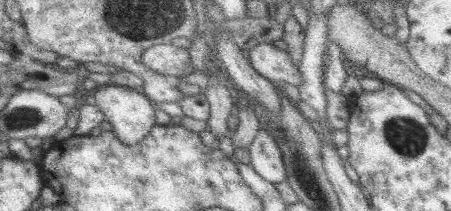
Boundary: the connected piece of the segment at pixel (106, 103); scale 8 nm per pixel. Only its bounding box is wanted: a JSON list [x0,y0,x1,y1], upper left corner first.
[91,84,157,146]

